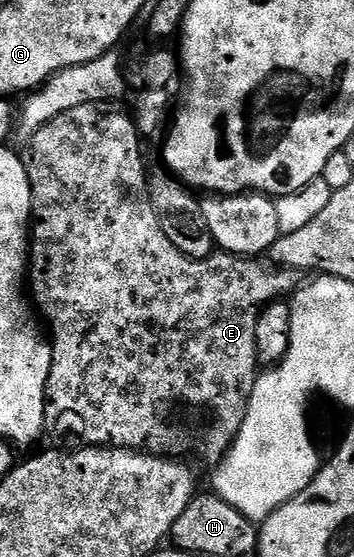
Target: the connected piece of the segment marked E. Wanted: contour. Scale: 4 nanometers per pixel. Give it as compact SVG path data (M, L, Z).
M103 100L102 102L86 102L82 106L74 106L74 110L66 110L62 114L58 114L50 122L46 122L46 126L42 126L27 141L28 156L24 160L24 169L28 175L30 182L30 190L32 191L32 219L30 221L30 292L32 288L32 300L40 307L40 312L44 315L44 320L48 323L48 328L52 331L50 335L50 343L52 346L52 365L50 366L50 374L46 382L46 390L44 391L44 422L50 426L50 432L56 436L61 436L64 440L77 440L75 443L80 446L107 446L110 448L134 448L138 452L148 452L152 456L167 456L169 458L192 458L188 456L197 456L204 464L219 465L220 461L227 456L229 450L232 449L232 443L236 441L236 435L242 430L242 422L248 413L248 399L254 390L254 382L258 375L258 361L256 358L256 347L254 346L254 330L256 323L260 317L260 312L273 302L279 301L283 292L289 294L295 293L301 287L301 273L292 268L281 268L273 266L271 263L265 262L260 258L249 258L247 256L231 256L229 252L219 250L213 251L212 255L206 257L205 260L195 260L194 258L186 258L186 254L182 254L182 250L178 250L178 246L174 246L174 242L170 242L170 238L166 238L166 234L162 234L162 226L158 226L158 214L154 210L152 200L148 197L148 182L150 172L144 169L144 152L140 149L142 137L138 129L136 129L136 121L131 115L128 116L119 108L119 103Z

